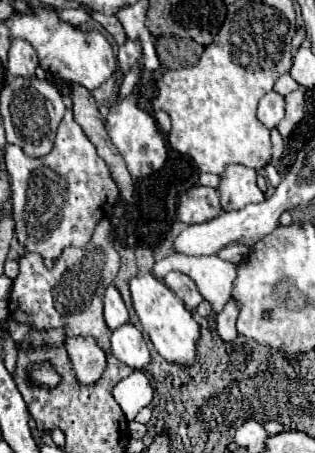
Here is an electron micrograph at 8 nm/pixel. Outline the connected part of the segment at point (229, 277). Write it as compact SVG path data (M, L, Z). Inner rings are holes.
M173 253L161 261L155 261L149 273L157 279L163 279L169 271L175 269L189 275L197 283L203 299L213 305L213 315L209 315L209 319L211 327L215 327L215 317L231 297L233 283L237 279L237 267L233 263L219 259L217 255L181 257Z

